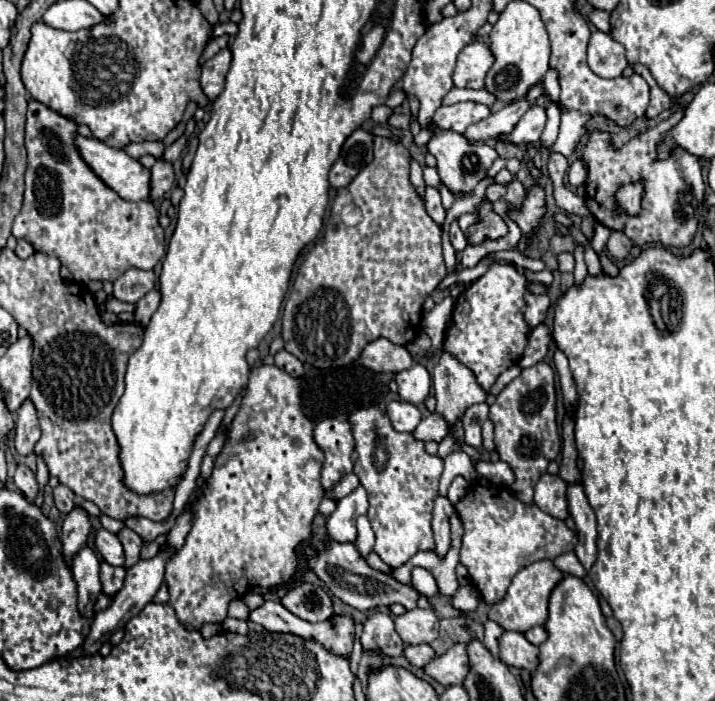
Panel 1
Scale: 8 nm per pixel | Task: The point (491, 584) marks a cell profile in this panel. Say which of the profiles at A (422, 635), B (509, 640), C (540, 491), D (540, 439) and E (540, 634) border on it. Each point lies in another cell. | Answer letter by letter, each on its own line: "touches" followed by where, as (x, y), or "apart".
A: apart
B: apart
C: touches (547, 512)
D: touches (518, 497)
E: apart

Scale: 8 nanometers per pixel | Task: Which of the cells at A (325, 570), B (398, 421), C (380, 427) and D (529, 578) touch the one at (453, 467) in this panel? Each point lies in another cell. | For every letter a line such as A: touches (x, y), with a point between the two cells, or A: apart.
A: apart
B: apart
C: touches (440, 477)
D: apart

